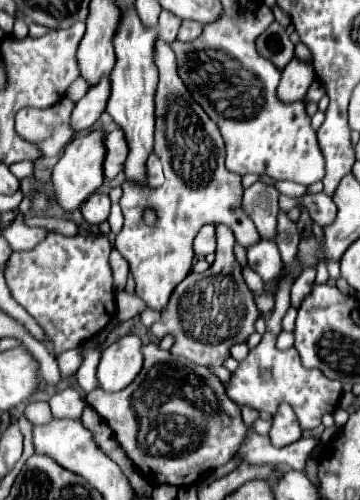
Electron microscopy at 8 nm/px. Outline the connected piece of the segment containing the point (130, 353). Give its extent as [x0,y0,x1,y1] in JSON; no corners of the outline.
[97,335,143,391]

